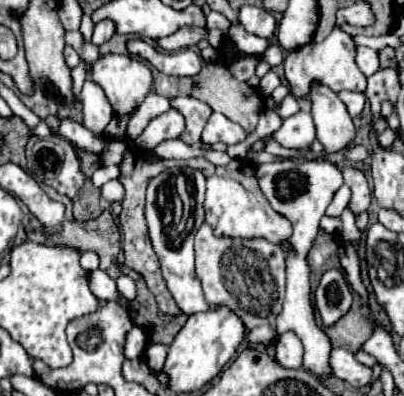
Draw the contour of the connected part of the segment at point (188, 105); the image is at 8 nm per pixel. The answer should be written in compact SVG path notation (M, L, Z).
M177 96L171 100L171 106L179 110L181 116L185 118L185 130L181 132L179 140L183 140L185 144L199 142L203 126L211 116L211 108L205 102L199 102L197 98L191 96Z

